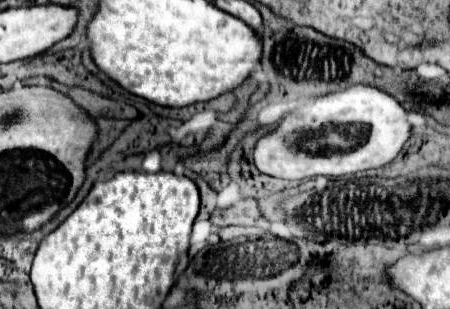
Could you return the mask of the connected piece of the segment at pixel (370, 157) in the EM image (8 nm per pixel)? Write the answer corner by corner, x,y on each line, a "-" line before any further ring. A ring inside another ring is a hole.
351,86
347,90
321,96
313,102
313,106
307,108
297,108
289,112
281,126
277,126
271,134
263,136
257,146
255,146
255,166
259,172
275,178
285,178
285,180
305,180
313,176
343,176
343,174
355,174
371,168
381,168
389,164
391,160
397,158
397,154
403,150
405,142
411,136
411,124
407,120
409,110
399,104
393,96
379,88
371,86
-
321,138
319,148
307,148
307,140

